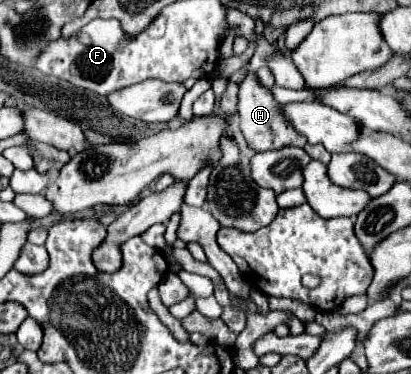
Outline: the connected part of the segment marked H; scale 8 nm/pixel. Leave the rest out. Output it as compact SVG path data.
M246 73L246 77L240 81L238 91L238 115L240 115L240 131L248 145L254 151L270 151L270 149L282 149L288 145L298 145L298 141L308 143L306 137L296 133L292 123L282 115L282 103L278 103L272 95L272 89L260 85L256 73Z

